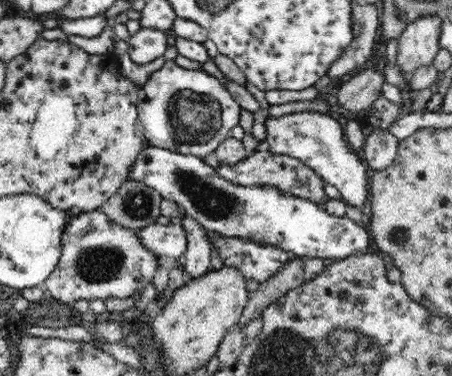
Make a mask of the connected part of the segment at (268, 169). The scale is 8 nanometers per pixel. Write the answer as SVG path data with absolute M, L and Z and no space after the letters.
M269 148L257 150L253 154L249 152L249 158L241 160L235 166L221 166L219 164L215 170L225 180L229 180L233 184L239 184L239 186L273 186L273 188L277 188L283 194L289 194L289 196L295 196L295 198L303 198L303 200L311 200L311 202L315 202L319 206L323 206L323 202L327 198L325 196L325 188L323 188L323 178L315 170L311 170L307 164L303 164L297 158L277 156Z

